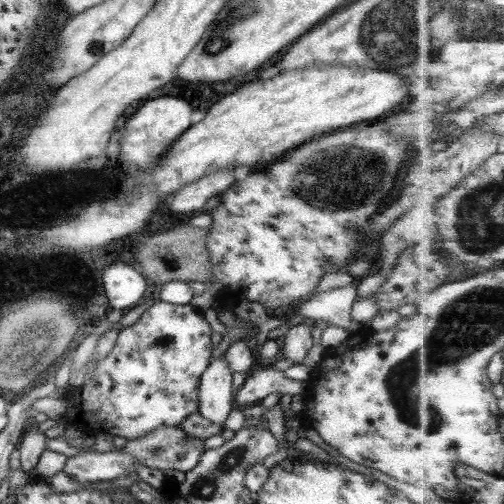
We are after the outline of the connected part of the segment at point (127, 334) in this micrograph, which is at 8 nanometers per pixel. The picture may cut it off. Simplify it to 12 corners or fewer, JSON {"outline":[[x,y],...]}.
{"outline":[[155,300],[64,395],[67,425],[133,440],[197,414],[210,327]]}

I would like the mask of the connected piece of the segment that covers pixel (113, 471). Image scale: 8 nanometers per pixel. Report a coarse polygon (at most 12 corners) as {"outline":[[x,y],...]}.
{"outline":[[113,450],[67,457],[62,471],[78,484],[110,481],[136,460]]}

